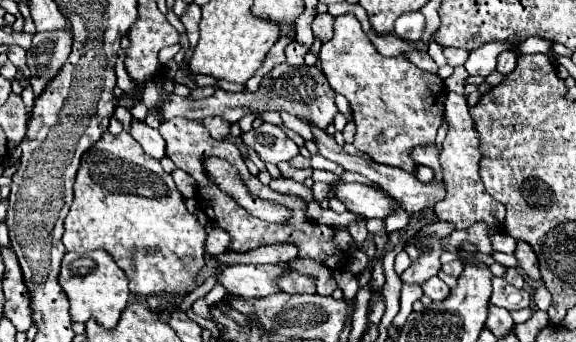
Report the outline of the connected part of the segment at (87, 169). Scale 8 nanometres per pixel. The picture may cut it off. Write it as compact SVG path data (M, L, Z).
M105 132L101 140L83 154L81 168L75 178L75 200L65 218L63 244L69 252L91 252L101 248L125 270L133 296L181 300L199 286L197 280L207 262L205 240L205 228L199 224L197 216L185 208L185 198L177 190L171 174L161 168L157 158L145 154L141 144L129 132L121 132L117 136Z

